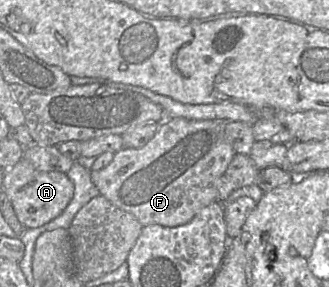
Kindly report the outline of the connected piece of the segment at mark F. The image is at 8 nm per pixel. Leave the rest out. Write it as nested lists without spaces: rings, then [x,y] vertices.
[[[166,118],[158,127],[157,132],[153,138],[141,148],[123,148],[114,154],[113,160],[103,169],[91,171],[90,177],[92,182],[100,191],[100,194],[108,199],[112,204],[118,208],[131,213],[143,225],[158,224],[164,227],[176,227],[188,223],[203,207],[218,202],[218,187],[219,179],[227,170],[233,157],[236,155],[231,144],[225,138],[223,124],[226,121],[216,120],[190,120],[186,118]]]

